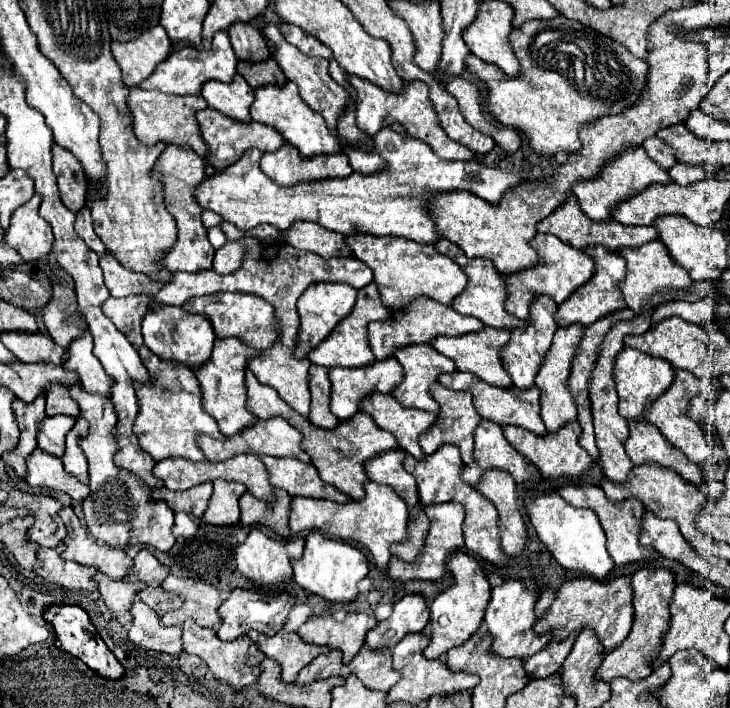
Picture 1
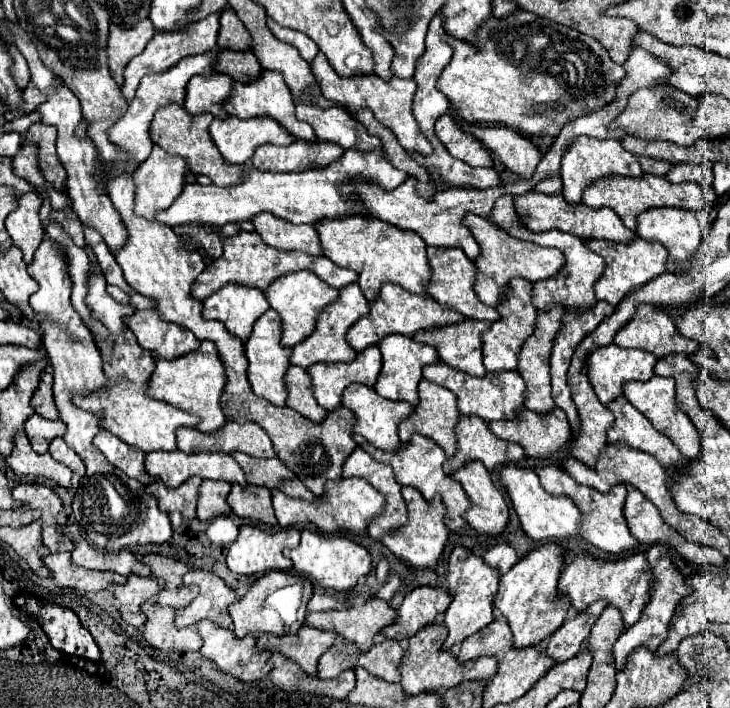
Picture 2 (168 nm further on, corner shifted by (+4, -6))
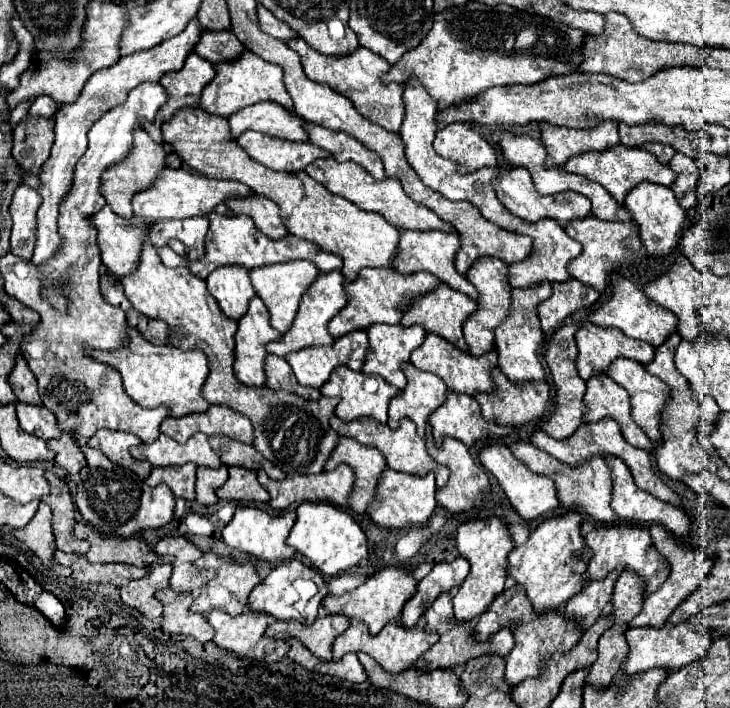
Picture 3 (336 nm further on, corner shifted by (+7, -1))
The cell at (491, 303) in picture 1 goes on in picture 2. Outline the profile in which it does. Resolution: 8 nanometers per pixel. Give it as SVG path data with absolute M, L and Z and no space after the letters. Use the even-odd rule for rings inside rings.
M427 247L427 259L429 259L429 267L431 267L431 281L427 285L429 295L433 299L437 299L441 305L453 307L455 311L459 311L465 317L471 319L479 319L479 321L497 321L499 313L493 307L483 305L475 291L473 291L473 283L475 283L475 265L471 263L471 259L463 253L463 249L459 247Z

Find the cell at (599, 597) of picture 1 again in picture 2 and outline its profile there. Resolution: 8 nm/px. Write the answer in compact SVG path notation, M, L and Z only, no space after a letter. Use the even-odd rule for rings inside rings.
M643 551L627 555L617 561L595 559L593 555L579 553L559 577L559 591L571 599L575 611L587 609L589 603L597 599L607 599L607 603L615 605L623 613L625 627L631 627L641 617L641 611L651 599L651 589L653 589L653 575L649 571L647 555Z

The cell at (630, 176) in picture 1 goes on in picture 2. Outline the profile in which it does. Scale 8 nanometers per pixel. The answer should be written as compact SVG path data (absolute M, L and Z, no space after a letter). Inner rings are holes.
M581 135L579 139L571 141L571 147L567 147L563 159L561 159L561 181L563 181L563 197L569 203L581 203L581 195L583 189L587 185L591 185L591 181L607 177L607 175L631 175L631 177L639 177L641 165L637 161L637 157L629 151L623 149L619 139L593 139L593 137L585 137Z

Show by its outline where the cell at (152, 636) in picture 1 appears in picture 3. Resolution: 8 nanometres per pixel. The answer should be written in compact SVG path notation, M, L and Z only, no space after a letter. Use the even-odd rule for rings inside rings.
M170 588L156 592L156 598L162 602L162 622L160 628L166 634L184 634L192 636L198 642L210 642L214 636L212 626L202 614L192 614L188 608L194 600L192 594L176 594Z

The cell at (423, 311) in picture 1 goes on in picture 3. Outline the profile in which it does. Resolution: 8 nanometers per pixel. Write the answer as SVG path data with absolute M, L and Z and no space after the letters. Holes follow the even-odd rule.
M364 268L360 270L356 282L346 282L348 290L348 306L332 318L328 324L328 330L334 338L342 338L344 334L350 334L354 330L366 330L368 326L382 322L382 324L400 324L400 318L410 308L410 304L428 294L434 292L440 286L440 280L436 276L424 272L424 274L400 274L392 268Z

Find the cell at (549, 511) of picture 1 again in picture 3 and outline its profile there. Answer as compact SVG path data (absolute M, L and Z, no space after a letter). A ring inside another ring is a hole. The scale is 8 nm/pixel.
M486 446L482 452L480 452L480 462L482 466L498 480L498 484L502 486L502 490L506 492L510 504L514 506L514 510L524 518L524 520L536 520L540 516L544 516L546 512L552 512L560 506L560 500L558 500L558 494L556 494L556 486L550 478L546 476L540 476L540 474L534 474L530 472L520 460L514 458L512 450L506 448L506 446Z

